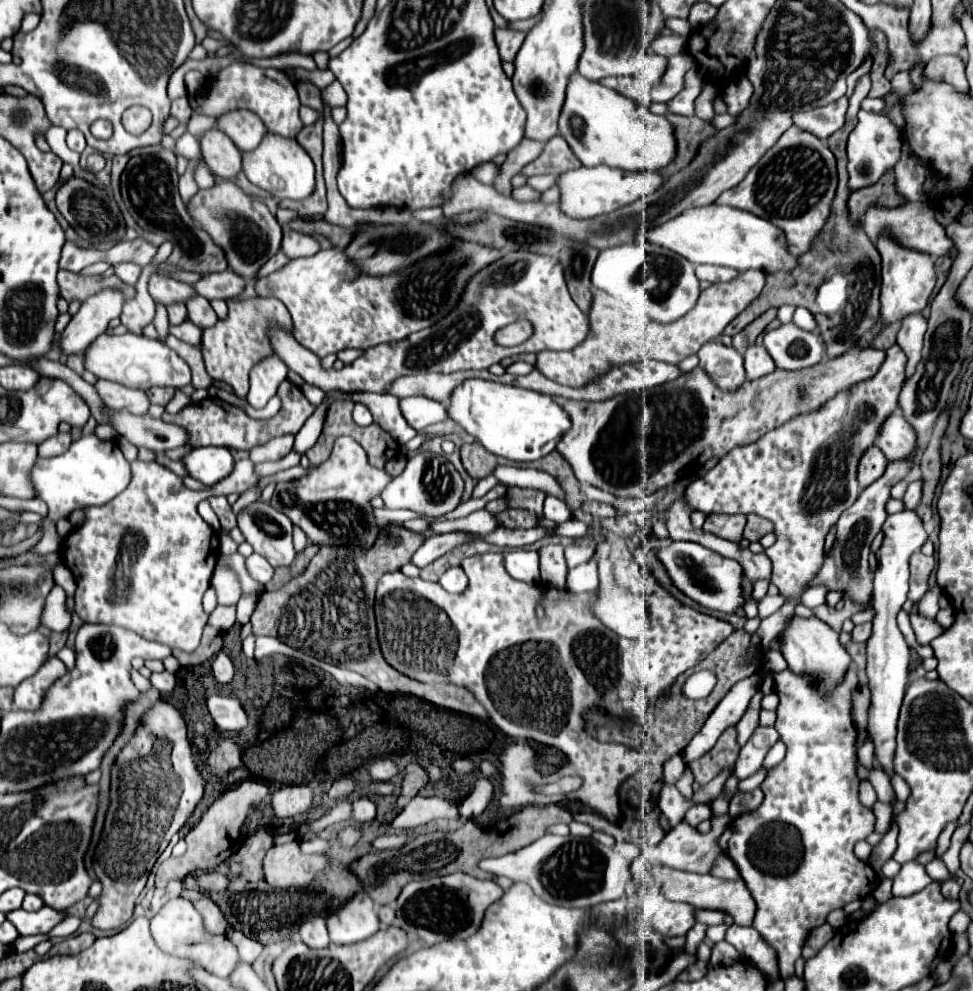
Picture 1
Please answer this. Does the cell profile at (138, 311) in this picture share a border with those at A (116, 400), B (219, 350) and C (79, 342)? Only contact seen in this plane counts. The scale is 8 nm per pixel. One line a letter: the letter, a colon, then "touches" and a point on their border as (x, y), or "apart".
A: apart
B: apart
C: touches (121, 309)

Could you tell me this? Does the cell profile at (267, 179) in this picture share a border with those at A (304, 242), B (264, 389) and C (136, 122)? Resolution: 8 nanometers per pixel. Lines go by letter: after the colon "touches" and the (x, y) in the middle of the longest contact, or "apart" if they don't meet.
A: apart
B: apart
C: apart

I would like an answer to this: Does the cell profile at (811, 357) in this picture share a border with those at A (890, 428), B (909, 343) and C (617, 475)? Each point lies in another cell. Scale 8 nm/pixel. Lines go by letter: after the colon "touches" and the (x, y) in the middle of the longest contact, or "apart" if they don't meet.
A: apart
B: apart
C: touches (801, 368)

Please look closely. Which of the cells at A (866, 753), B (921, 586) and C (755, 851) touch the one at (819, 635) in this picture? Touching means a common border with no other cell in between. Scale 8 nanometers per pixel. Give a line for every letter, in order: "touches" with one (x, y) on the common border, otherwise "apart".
A: apart
B: apart
C: touches (812, 684)

